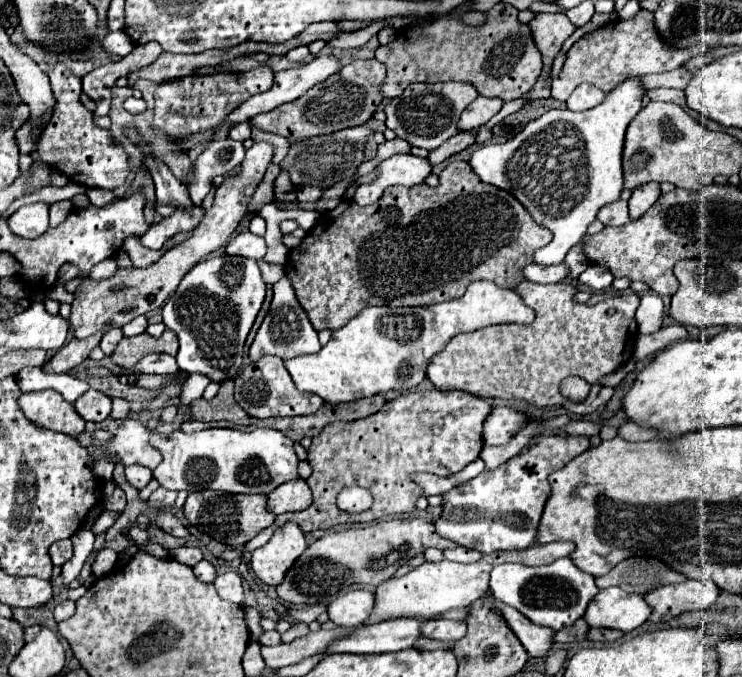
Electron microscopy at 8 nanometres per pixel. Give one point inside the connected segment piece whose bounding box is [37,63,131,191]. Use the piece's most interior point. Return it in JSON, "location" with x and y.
{"location":[73,144]}

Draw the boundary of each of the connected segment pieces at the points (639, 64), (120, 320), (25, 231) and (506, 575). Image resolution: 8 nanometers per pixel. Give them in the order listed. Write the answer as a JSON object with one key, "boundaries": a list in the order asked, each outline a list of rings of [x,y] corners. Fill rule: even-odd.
{"boundaries":[[[[641,9],[633,19],[629,21],[613,21],[609,25],[603,25],[595,29],[593,33],[585,33],[579,41],[573,43],[573,47],[567,51],[565,65],[561,69],[559,79],[553,81],[551,97],[559,101],[567,101],[573,89],[579,83],[593,83],[595,87],[603,89],[605,93],[611,91],[615,85],[625,81],[627,77],[647,75],[647,73],[663,73],[671,69],[679,69],[685,65],[691,57],[709,51],[705,45],[695,45],[689,49],[671,49],[659,41],[659,35],[653,27],[653,13]]],[[[259,141],[251,149],[247,149],[245,159],[239,165],[239,173],[235,173],[233,177],[225,177],[225,181],[217,187],[213,205],[209,209],[205,209],[205,215],[199,221],[199,225],[191,231],[191,237],[185,239],[183,243],[175,245],[173,249],[165,251],[163,257],[157,263],[153,263],[151,267],[117,269],[109,279],[99,279],[99,281],[89,279],[89,277],[83,279],[81,285],[77,287],[75,299],[71,303],[73,309],[71,309],[69,323],[73,327],[73,335],[77,339],[85,339],[85,337],[93,335],[95,331],[109,331],[111,327],[123,327],[133,317],[159,309],[167,301],[167,297],[175,293],[179,279],[183,279],[183,275],[187,271],[191,271],[191,267],[195,267],[195,263],[207,259],[211,253],[223,249],[229,243],[231,235],[235,233],[237,225],[241,223],[243,215],[247,213],[247,201],[253,195],[259,181],[263,179],[265,169],[269,167],[271,159],[273,159],[273,147],[267,141]]],[[[37,201],[31,205],[19,207],[11,217],[9,217],[9,227],[17,235],[25,239],[35,239],[43,235],[49,227],[49,203],[47,201]]],[[[569,557],[557,559],[555,563],[541,567],[527,567],[515,563],[497,565],[491,571],[489,589],[495,599],[501,599],[509,607],[515,607],[535,625],[551,627],[553,631],[569,627],[579,617],[583,617],[589,601],[599,593],[595,579],[589,573],[579,571]]]]}

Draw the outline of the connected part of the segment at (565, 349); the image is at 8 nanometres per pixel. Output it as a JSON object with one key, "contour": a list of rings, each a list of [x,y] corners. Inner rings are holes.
{"contour":[[[521,281],[515,287],[515,293],[537,293],[535,321],[531,325],[491,325],[453,337],[447,347],[431,359],[427,367],[429,381],[439,391],[459,389],[481,397],[515,397],[535,403],[537,407],[563,405],[579,415],[593,413],[599,407],[597,395],[603,387],[599,379],[625,365],[633,353],[637,339],[635,311],[639,297],[619,295],[597,305],[585,305],[573,303],[573,285],[537,285],[529,281]],[[609,309],[615,309],[615,313],[609,315]],[[567,377],[581,377],[591,385],[585,401],[575,403],[561,395],[559,385]]]}

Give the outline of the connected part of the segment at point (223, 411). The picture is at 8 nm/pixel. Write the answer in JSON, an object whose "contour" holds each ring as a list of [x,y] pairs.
{"contour":[[[225,379],[221,383],[219,393],[215,395],[215,399],[207,401],[207,399],[195,399],[191,403],[191,411],[193,417],[197,421],[235,421],[237,425],[249,425],[251,417],[235,403],[233,399],[233,381]]]}

